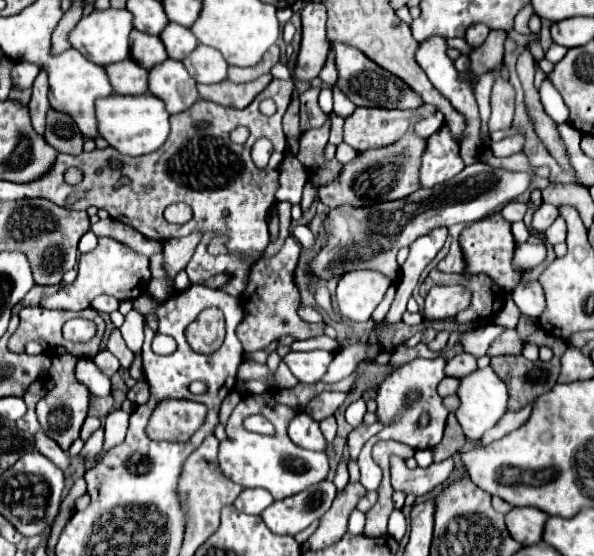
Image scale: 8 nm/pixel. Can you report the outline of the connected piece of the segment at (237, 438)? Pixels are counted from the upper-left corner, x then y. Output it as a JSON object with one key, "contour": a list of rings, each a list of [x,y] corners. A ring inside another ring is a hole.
{"contour":[[[270,389],[264,391],[262,395],[244,395],[226,423],[228,437],[224,441],[220,441],[218,463],[220,463],[222,473],[230,481],[234,481],[242,487],[264,487],[272,493],[274,499],[290,497],[294,493],[304,491],[306,487],[310,487],[314,483],[324,481],[328,475],[328,457],[326,457],[326,453],[300,449],[290,441],[286,429],[288,429],[288,423],[292,421],[292,417],[296,417],[296,411],[288,405],[278,403],[274,399],[274,391],[270,391]],[[252,413],[264,415],[276,427],[276,435],[268,437],[268,435],[258,435],[258,433],[246,431],[242,427],[242,421]]]}

